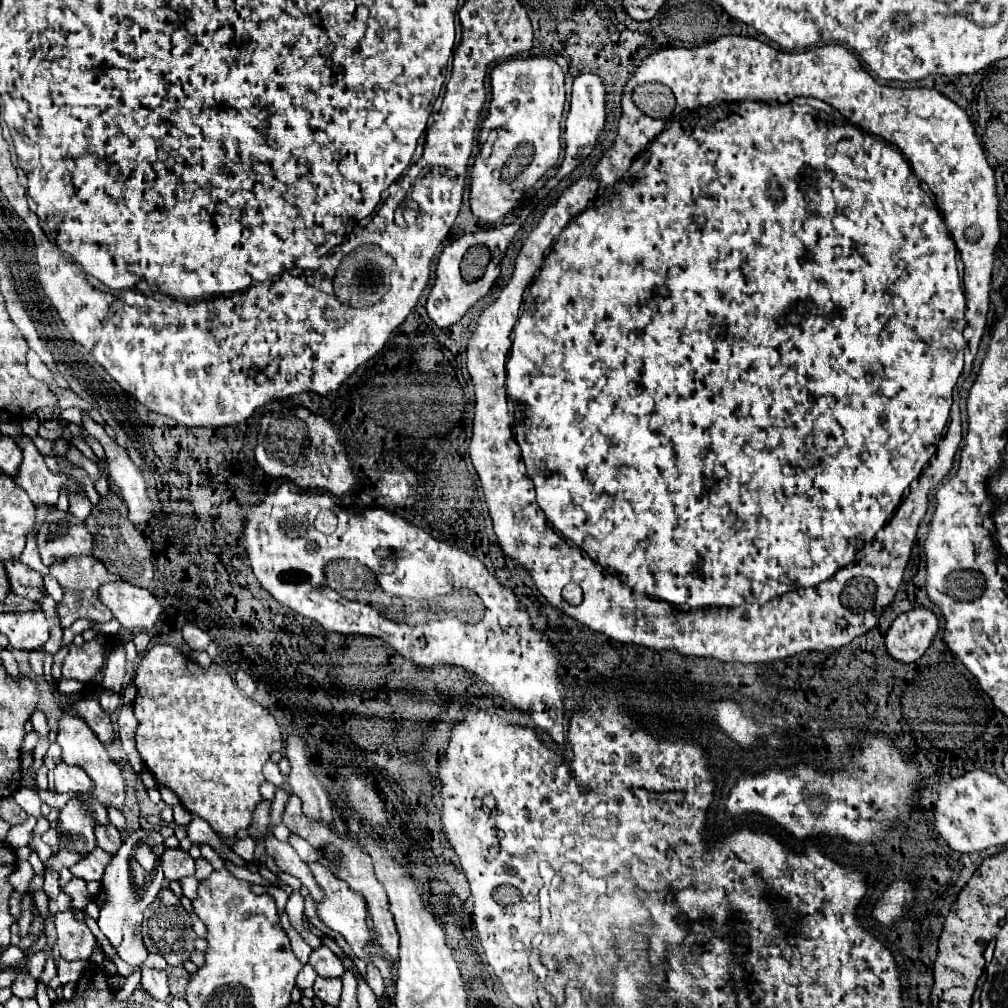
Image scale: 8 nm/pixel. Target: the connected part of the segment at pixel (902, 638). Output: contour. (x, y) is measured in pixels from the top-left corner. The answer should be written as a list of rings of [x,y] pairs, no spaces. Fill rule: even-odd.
[[[925,608],[899,614],[885,634],[887,654],[903,664],[917,662],[939,630],[937,616]]]

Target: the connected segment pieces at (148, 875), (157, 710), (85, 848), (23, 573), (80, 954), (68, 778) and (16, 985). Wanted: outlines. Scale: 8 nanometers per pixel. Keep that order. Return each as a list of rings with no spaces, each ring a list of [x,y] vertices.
[[[139,828],[139,830],[129,832],[121,848],[117,850],[109,866],[105,868],[103,890],[107,894],[107,902],[101,908],[99,928],[105,934],[105,938],[111,942],[111,946],[145,948],[141,940],[143,910],[157,898],[159,890],[163,888],[161,886],[163,872],[159,866],[159,858],[163,852],[165,852],[165,844],[159,834],[159,828]]]
[[[155,644],[155,646],[143,656],[143,660],[141,660],[141,662],[137,664],[137,668],[135,668],[133,684],[135,684],[135,688],[137,688],[137,696],[135,696],[135,702],[133,702],[133,712],[135,712],[135,718],[137,718],[137,722],[139,722],[135,740],[137,740],[137,752],[141,754],[145,766],[155,774],[159,786],[167,786],[167,788],[171,788],[171,790],[179,796],[181,804],[183,804],[191,814],[201,816],[219,836],[223,836],[223,838],[227,838],[227,840],[235,838],[235,832],[237,832],[239,828],[247,828],[247,826],[251,824],[253,810],[255,810],[255,806],[261,802],[259,786],[265,782],[265,778],[263,778],[263,774],[261,774],[263,764],[271,758],[271,752],[273,752],[273,750],[283,750],[283,738],[281,738],[281,730],[279,730],[279,726],[277,726],[277,722],[275,722],[275,716],[273,716],[269,710],[265,710],[259,702],[255,702],[255,700],[243,696],[241,690],[237,688],[237,684],[233,682],[233,678],[227,674],[225,668],[221,668],[221,666],[217,666],[217,664],[211,664],[209,668],[201,668],[201,666],[195,664],[187,654],[183,654],[179,648],[175,648],[175,646],[171,646],[171,644]]]
[[[69,800],[67,806],[59,814],[61,820],[61,850],[57,856],[51,856],[45,864],[45,868],[71,868],[75,862],[85,858],[97,844],[93,836],[95,822],[87,816],[83,804],[79,800]]]
[[[9,560],[5,562],[7,574],[9,574],[9,582],[11,582],[11,590],[27,600],[39,602],[47,592],[45,592],[45,584],[43,584],[43,576],[31,568],[27,568],[25,564],[21,564],[19,560]]]
[[[65,910],[57,914],[57,934],[59,934],[59,952],[65,960],[89,960],[93,954],[95,938],[87,924],[77,922],[73,918],[73,910]]]
[[[61,762],[53,770],[53,778],[55,778],[57,792],[91,792],[93,790],[93,782],[89,780],[87,772],[79,766],[69,766]]]
[[[19,974],[11,984],[11,992],[17,998],[35,998],[35,988],[37,988],[37,982],[27,974]]]

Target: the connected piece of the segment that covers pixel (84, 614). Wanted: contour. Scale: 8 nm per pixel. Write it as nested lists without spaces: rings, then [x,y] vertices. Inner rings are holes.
[[[77,556],[77,558],[69,558],[65,562],[57,562],[51,566],[51,576],[55,576],[63,588],[63,600],[59,602],[59,618],[61,618],[63,628],[71,626],[77,618],[89,618],[95,622],[109,622],[113,618],[109,614],[109,608],[99,602],[97,590],[101,584],[107,584],[107,582],[113,582],[119,578],[109,574],[107,568],[97,558]]]

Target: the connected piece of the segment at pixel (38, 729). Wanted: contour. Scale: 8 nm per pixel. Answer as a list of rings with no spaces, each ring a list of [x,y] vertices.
[[[36,709],[30,716],[30,722],[32,723],[33,730],[38,734],[40,739],[48,739],[49,728],[45,714]]]

